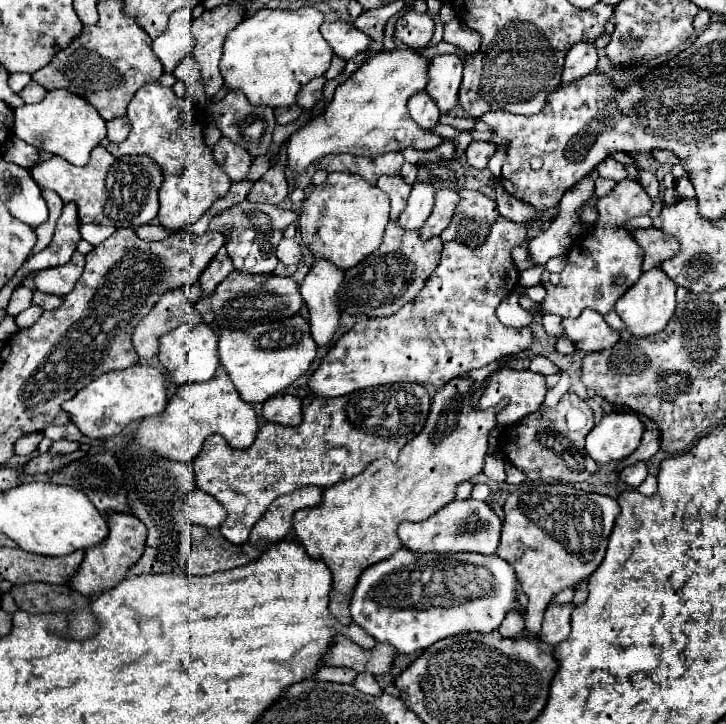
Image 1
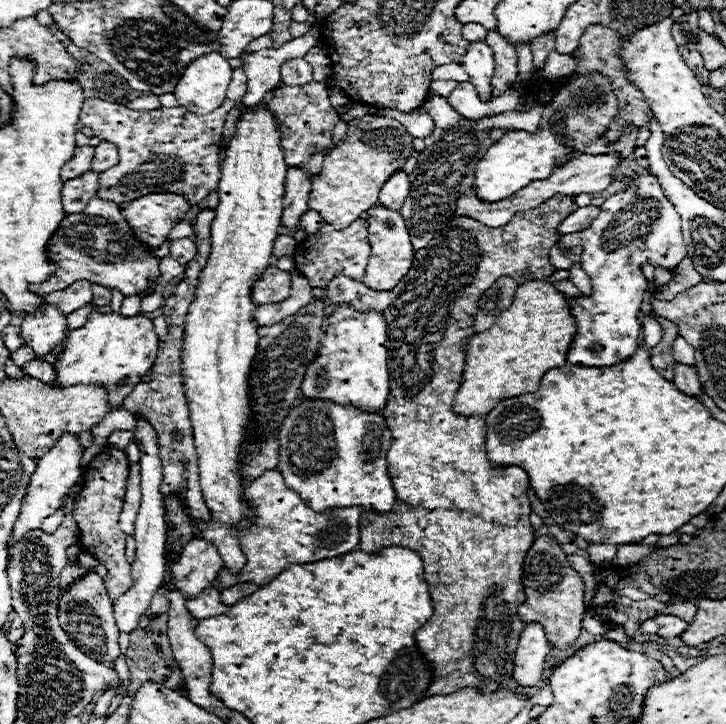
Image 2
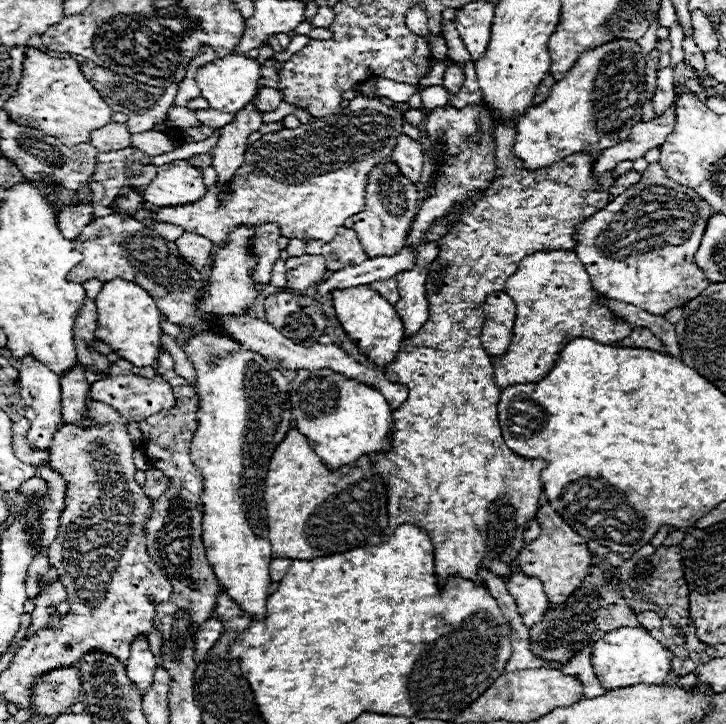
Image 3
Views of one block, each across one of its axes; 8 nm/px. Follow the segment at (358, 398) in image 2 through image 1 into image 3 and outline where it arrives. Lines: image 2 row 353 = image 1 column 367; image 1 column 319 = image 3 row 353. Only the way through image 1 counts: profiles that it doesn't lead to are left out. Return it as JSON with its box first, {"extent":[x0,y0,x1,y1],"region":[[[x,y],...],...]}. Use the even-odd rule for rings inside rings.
{"extent":[332,284,404,364],"region":[[[370,284],[366,286],[352,286],[352,288],[336,288],[332,290],[332,302],[334,302],[334,310],[336,310],[336,318],[340,320],[344,332],[356,342],[356,346],[376,364],[390,364],[398,350],[400,350],[400,342],[404,340],[404,324],[400,320],[400,316],[396,314],[394,306],[380,296],[376,290],[370,288]]]}

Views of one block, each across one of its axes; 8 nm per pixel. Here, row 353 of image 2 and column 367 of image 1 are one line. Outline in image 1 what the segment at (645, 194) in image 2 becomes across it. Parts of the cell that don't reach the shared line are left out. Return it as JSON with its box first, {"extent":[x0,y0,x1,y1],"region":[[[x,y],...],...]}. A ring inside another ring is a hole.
{"extent":[350,548,520,654],"region":[[[400,548],[390,558],[362,572],[356,584],[360,590],[356,590],[350,602],[350,614],[354,622],[358,622],[360,628],[364,628],[376,642],[388,642],[400,654],[412,654],[426,650],[430,644],[452,634],[496,630],[508,610],[520,608],[514,584],[514,568],[496,554],[418,554],[408,548]]]}

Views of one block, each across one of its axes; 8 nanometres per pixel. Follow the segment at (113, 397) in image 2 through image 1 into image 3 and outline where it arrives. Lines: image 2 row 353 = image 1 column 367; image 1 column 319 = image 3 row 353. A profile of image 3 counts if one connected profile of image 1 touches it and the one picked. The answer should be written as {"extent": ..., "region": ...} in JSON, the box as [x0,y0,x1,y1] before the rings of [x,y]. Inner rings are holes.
{"extent":[96,280,162,366],"region":[[[110,280],[102,286],[100,294],[96,296],[96,310],[98,310],[98,330],[96,338],[110,344],[110,348],[124,360],[132,362],[134,366],[152,366],[160,356],[160,322],[162,312],[158,310],[154,298],[140,288],[136,282],[128,280]]]}

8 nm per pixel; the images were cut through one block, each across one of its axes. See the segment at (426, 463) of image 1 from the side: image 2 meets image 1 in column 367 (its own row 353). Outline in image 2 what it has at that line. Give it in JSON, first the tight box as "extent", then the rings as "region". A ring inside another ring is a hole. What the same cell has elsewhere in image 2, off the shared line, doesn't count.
{"extent":[454,280,576,416],"region":[[[530,280],[520,284],[514,302],[496,318],[494,326],[470,340],[466,370],[454,398],[454,410],[464,416],[486,416],[500,400],[536,392],[548,370],[566,364],[574,336],[576,320],[570,314],[568,300],[552,282]]]}

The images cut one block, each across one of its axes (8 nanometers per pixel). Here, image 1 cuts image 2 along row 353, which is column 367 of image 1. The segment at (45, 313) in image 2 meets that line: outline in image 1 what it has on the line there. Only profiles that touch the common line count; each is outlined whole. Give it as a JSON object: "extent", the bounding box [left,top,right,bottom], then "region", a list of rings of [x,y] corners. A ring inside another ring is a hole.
{"extent":[320,22,372,60],"region":[[[324,22],[320,32],[334,48],[334,54],[344,60],[352,60],[356,54],[366,52],[372,42],[368,34],[350,22]]]}

